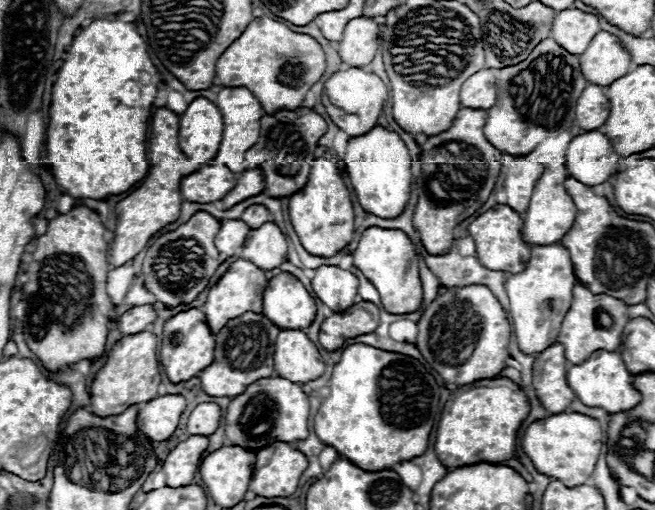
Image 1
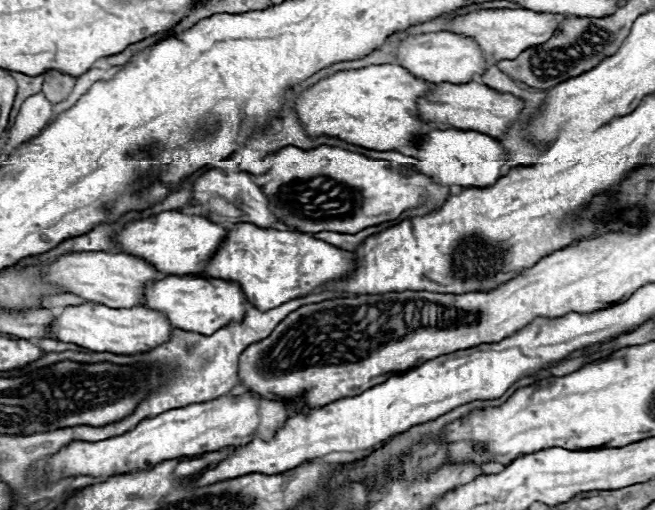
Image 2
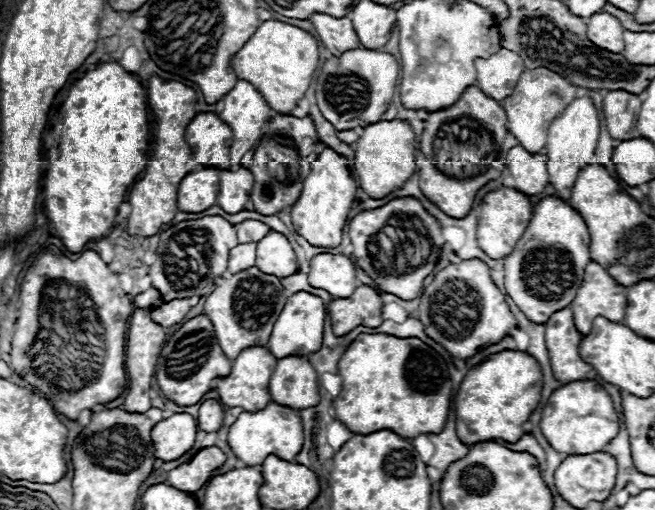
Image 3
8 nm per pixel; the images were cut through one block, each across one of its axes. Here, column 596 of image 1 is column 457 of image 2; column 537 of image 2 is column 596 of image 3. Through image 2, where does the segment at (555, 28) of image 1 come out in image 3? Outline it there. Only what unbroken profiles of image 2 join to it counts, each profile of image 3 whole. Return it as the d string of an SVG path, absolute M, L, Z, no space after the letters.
M596 12L588 18L586 24L586 36L590 42L594 42L598 48L610 50L614 54L620 54L624 50L624 40L622 40L622 24L618 18L614 18L608 12Z

